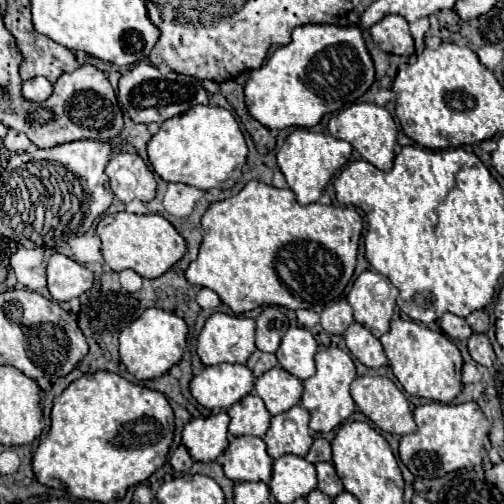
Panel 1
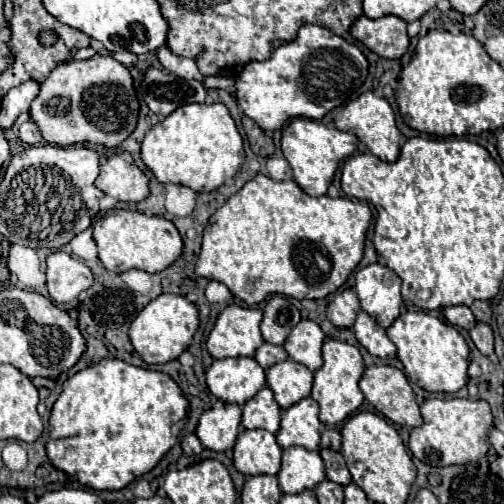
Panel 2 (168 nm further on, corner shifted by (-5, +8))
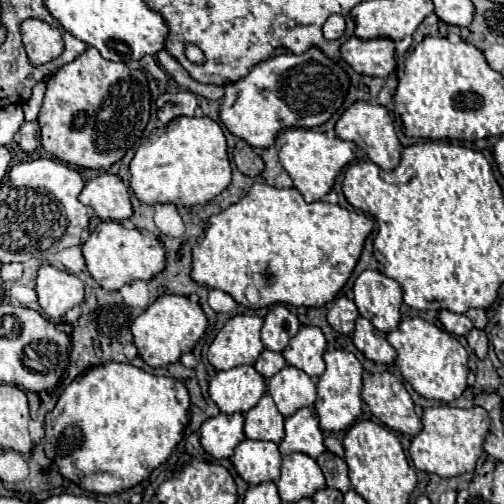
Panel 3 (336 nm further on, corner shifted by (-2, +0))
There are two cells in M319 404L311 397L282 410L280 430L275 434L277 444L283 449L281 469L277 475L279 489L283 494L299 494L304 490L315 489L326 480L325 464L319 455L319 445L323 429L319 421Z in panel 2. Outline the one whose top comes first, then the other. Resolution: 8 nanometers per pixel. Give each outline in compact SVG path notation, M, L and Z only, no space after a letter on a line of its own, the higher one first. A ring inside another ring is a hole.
M311 397L282 410L280 430L275 434L281 449L301 446L307 450L318 451L323 429L319 421L319 404Z
M301 446L283 449L277 478L283 494L299 494L315 489L317 484L326 480L325 464L319 450L311 451Z

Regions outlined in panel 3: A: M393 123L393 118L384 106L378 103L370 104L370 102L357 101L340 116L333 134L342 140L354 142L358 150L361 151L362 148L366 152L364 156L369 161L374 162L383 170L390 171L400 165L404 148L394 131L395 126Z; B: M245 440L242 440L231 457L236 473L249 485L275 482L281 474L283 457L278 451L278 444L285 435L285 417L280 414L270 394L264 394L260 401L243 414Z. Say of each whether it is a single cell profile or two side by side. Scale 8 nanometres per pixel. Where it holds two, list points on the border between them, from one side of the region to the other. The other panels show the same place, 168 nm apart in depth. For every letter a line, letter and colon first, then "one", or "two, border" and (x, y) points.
A: one
B: two, border (245, 438), (269, 440), (277, 445)

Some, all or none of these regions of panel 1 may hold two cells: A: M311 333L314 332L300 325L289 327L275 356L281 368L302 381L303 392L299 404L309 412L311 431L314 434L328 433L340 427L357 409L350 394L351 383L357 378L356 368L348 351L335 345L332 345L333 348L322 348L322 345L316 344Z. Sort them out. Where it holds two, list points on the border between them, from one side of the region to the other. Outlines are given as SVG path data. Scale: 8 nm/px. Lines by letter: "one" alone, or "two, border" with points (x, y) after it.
A: two, border (318, 345), (314, 354), (315, 371), (302, 381)

